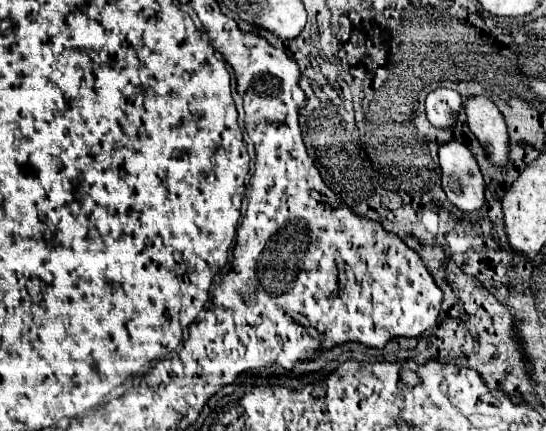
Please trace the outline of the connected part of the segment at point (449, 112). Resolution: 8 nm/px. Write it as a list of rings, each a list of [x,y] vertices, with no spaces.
[[[437,88],[425,98],[425,114],[437,128],[451,128],[455,114],[461,110],[461,96],[451,88]]]

